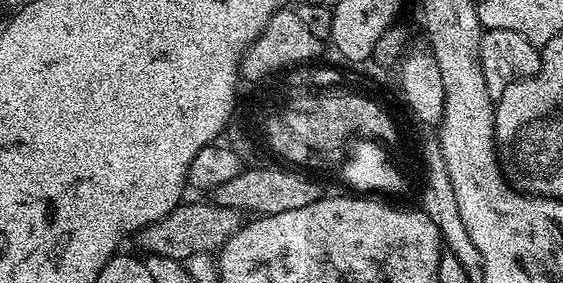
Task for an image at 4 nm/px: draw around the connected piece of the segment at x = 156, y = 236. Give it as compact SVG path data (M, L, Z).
M181 203L177 205L170 215L150 223L135 234L134 241L140 244L140 249L144 255L153 257L169 257L175 261L185 261L190 255L199 253L215 254L221 245L238 231L242 224L242 217L235 209L227 209L215 203L208 205L187 205Z

